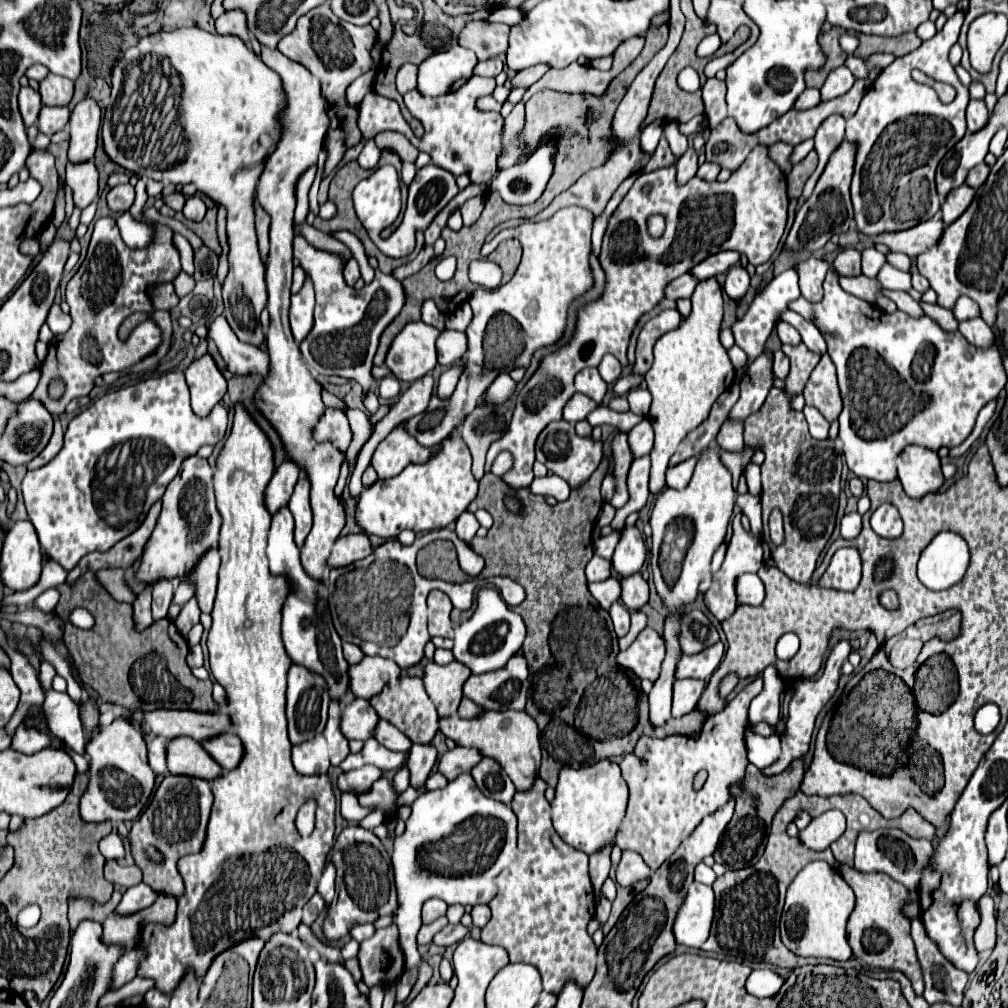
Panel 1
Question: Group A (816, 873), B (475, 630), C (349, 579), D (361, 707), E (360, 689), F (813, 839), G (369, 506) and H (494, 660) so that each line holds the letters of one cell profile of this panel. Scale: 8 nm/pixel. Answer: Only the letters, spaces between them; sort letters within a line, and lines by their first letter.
A
B H
C
D
E
F
G

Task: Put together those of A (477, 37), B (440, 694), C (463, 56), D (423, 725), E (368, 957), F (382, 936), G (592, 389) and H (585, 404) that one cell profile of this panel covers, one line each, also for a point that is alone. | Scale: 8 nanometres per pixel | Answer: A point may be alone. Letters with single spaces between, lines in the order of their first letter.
A
B
C
D
E F
G
H

